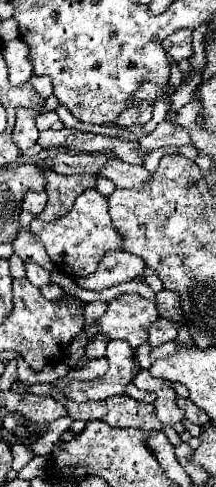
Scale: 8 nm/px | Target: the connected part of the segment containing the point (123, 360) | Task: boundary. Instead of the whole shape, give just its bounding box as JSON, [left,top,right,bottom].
[62,341,134,403]

